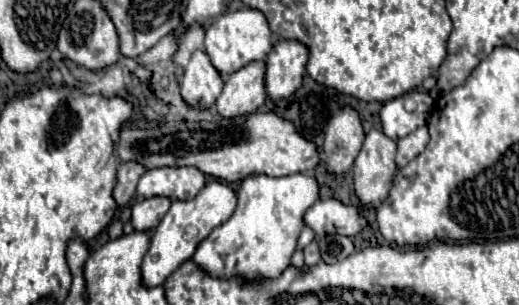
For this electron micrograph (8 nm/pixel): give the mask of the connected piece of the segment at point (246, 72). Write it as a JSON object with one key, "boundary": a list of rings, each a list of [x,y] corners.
{"boundary":[[[254,61],[232,73],[224,83],[220,97],[216,99],[216,111],[222,117],[256,113],[266,99],[264,71],[266,71],[264,63]]]}

